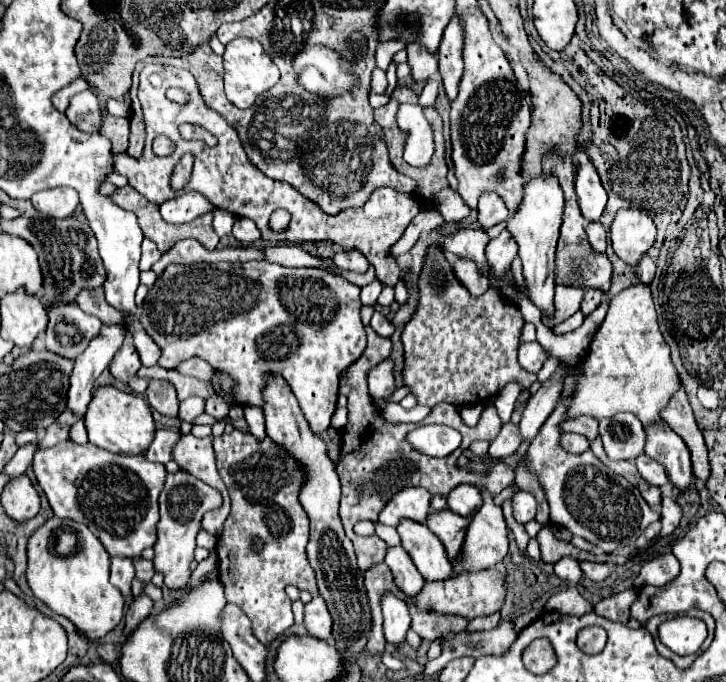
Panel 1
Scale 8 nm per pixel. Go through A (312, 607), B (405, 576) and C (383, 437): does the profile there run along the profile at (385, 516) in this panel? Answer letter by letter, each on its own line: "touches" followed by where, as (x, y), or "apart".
A: apart
B: apart
C: touches (401, 489)

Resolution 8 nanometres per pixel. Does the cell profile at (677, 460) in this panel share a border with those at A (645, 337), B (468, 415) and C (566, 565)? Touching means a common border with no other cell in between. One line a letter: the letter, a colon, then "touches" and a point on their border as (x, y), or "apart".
A: touches (654, 424)
B: apart
C: apart

